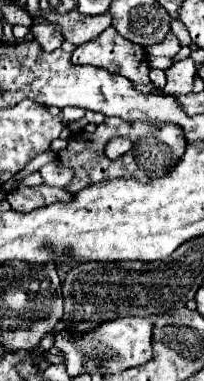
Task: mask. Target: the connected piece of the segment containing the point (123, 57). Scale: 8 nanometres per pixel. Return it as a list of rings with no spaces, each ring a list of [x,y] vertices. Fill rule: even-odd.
[[[113,27],[103,31],[97,39],[79,45],[71,61],[77,65],[103,67],[111,73],[127,77],[133,85],[147,85],[149,79],[149,61],[143,47],[127,43]]]

